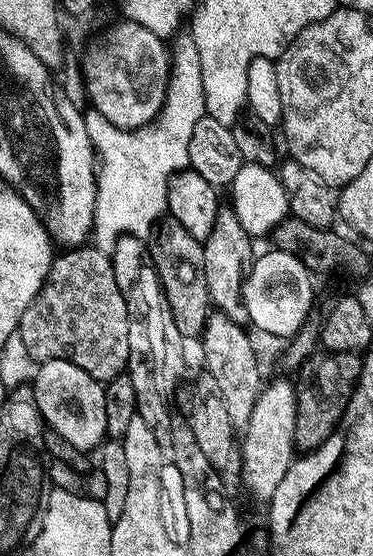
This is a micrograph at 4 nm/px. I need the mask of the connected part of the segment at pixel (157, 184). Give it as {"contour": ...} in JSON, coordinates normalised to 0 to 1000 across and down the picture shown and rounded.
{"contour":[[[507,59],[466,65],[458,95],[458,144],[437,200],[413,221],[338,236],[306,228],[282,210],[225,205],[228,232],[271,299],[260,308],[265,345],[255,356],[255,403],[244,408],[249,442],[300,453],[330,423],[394,426],[448,378],[448,327],[477,308],[509,302],[507,254],[528,218],[555,203],[550,156],[539,153],[539,103]]]}

